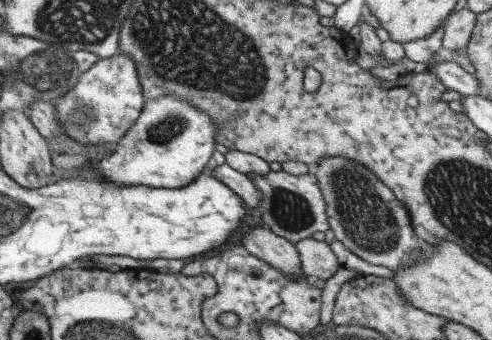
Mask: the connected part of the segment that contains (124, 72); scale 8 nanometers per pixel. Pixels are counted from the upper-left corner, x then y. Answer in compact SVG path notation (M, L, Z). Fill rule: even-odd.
M117 53L95 61L79 74L68 95L54 99L52 103L64 134L88 147L88 144L114 145L140 114L143 100L134 60Z

